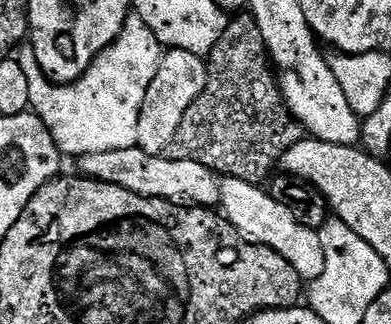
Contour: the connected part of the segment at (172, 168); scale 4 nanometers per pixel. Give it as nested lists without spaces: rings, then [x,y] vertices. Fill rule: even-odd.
[[[135,147],[127,150],[107,150],[107,154],[87,154],[80,157],[79,164],[80,171],[89,179],[123,186],[140,196],[184,202],[190,206],[208,209],[220,205],[221,202],[221,185],[218,177],[207,166],[199,166],[199,162],[170,160],[164,154],[152,156]]]

